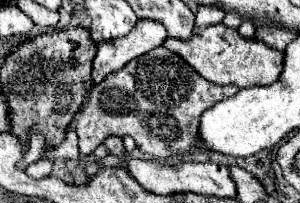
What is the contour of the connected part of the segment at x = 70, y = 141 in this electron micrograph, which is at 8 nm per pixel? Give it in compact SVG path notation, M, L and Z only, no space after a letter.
M69 126L66 137L62 144L58 144L54 150L46 152L42 158L48 160L56 160L56 158L64 158L64 160L76 160L80 156L78 148L78 136L73 126Z

